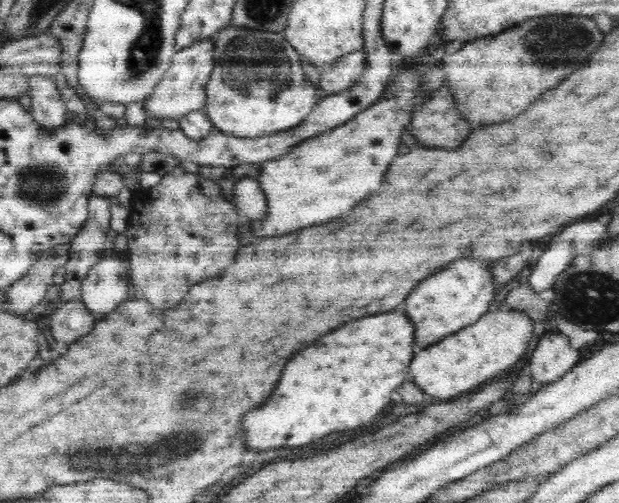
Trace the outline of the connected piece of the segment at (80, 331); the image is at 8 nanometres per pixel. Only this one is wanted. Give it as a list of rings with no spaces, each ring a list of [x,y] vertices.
[[[81,300],[62,302],[51,316],[50,330],[58,342],[70,344],[86,336],[94,326],[94,316]]]

